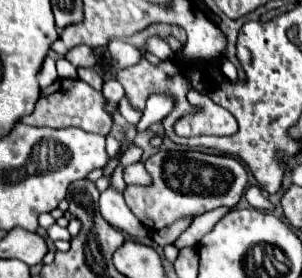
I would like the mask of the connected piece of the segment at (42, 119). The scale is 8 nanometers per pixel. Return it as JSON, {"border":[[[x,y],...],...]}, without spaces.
{"border":[[[58,78],[54,84],[42,88],[40,98],[36,102],[36,108],[32,114],[22,118],[24,124],[32,126],[50,126],[50,128],[66,128],[66,126],[78,126],[86,132],[96,134],[108,134],[112,128],[112,116],[106,112],[106,98],[100,90],[92,88],[84,80],[74,78]]]}

